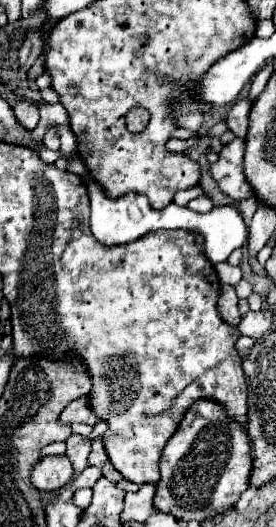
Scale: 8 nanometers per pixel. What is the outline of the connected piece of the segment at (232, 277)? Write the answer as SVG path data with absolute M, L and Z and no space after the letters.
M223 262L223 264L217 264L215 270L217 270L221 284L233 284L235 286L241 280L241 268L239 266L231 266L231 264Z

